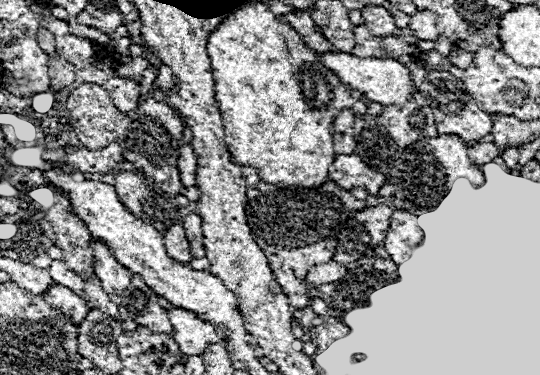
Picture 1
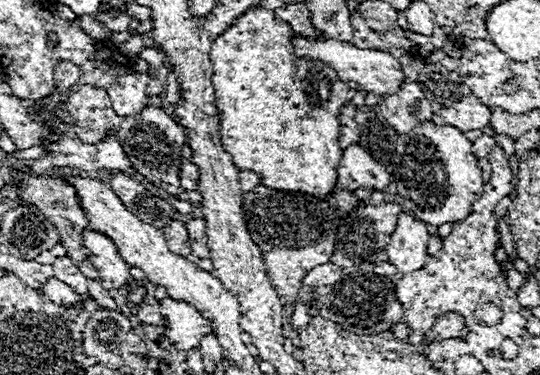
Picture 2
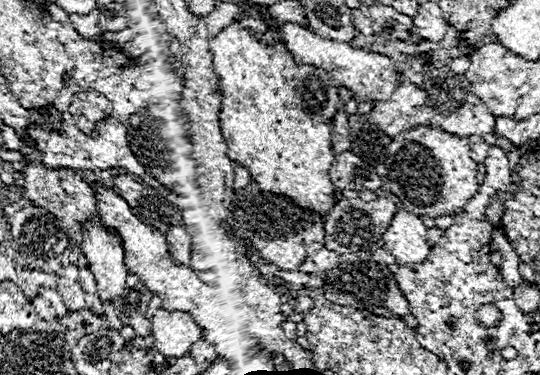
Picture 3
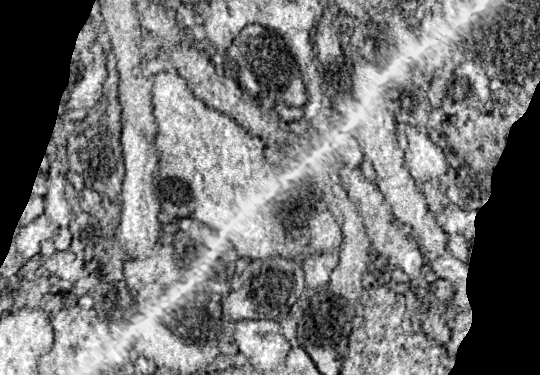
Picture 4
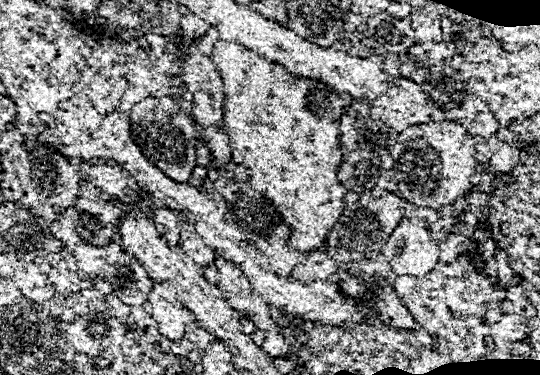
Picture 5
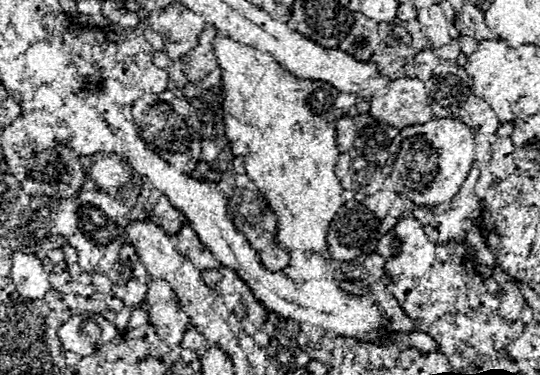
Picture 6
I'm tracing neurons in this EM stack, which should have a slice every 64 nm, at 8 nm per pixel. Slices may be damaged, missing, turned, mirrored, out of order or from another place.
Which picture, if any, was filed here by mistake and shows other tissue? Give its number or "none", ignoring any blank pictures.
none

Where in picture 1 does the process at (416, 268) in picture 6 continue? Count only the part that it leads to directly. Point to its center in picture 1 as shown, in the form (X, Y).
(407, 231)

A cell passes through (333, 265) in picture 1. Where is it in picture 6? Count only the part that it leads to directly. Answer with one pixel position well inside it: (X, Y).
(303, 266)

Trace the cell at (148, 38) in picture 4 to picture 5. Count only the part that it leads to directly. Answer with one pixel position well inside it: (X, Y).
(192, 27)

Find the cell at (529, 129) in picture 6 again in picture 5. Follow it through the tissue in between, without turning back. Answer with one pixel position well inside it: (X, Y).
(537, 128)

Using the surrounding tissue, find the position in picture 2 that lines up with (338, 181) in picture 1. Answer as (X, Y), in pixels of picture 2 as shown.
(343, 178)

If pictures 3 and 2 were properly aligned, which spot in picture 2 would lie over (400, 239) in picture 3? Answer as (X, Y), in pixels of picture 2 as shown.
(403, 248)

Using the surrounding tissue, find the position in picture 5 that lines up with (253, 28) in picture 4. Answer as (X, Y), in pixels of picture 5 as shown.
(135, 111)

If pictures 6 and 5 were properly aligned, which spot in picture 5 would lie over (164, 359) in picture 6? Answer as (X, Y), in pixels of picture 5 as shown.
(166, 354)

